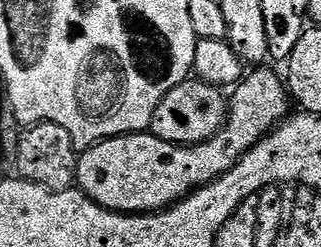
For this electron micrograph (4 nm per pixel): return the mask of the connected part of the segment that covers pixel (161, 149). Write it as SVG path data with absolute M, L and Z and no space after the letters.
M255 68L246 75L230 91L229 113L226 115L223 127L215 131L209 138L204 138L194 144L166 142L150 132L119 134L116 138L104 138L96 141L87 151L78 155L79 163L75 169L75 180L78 189L87 194L99 206L106 210L120 212L158 212L182 202L188 194L215 181L225 172L229 172L239 162L244 154L249 153L262 138L267 137L276 126L288 117L289 91L284 79L279 78L267 68Z

